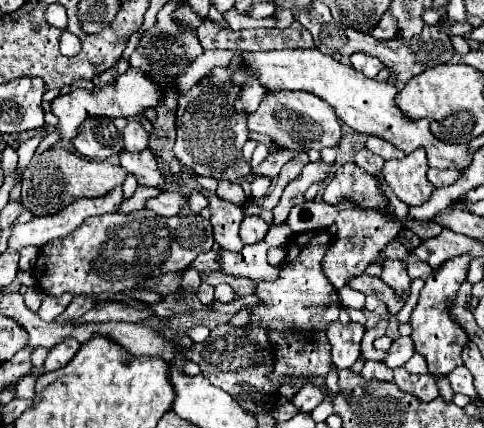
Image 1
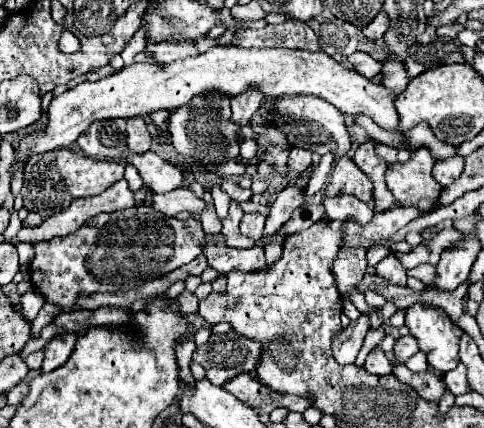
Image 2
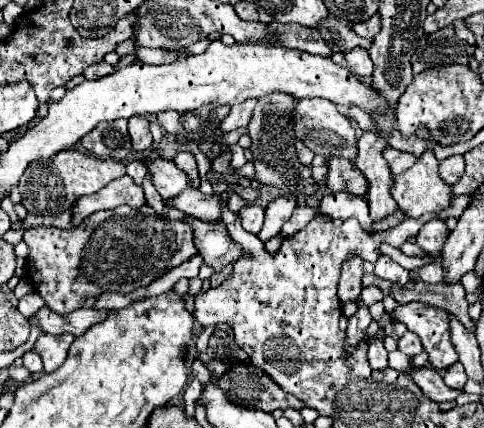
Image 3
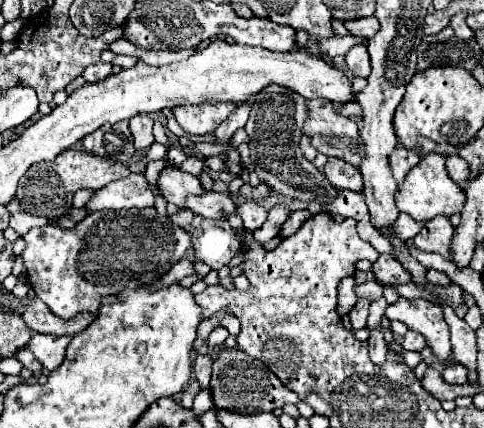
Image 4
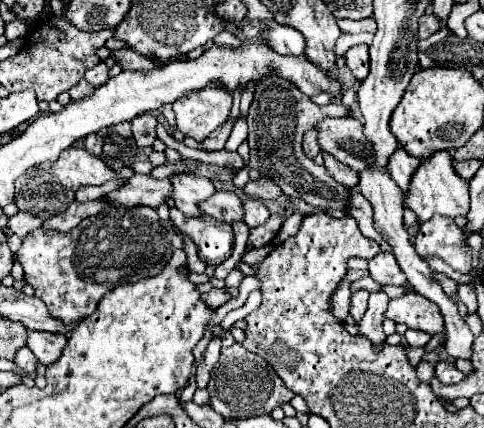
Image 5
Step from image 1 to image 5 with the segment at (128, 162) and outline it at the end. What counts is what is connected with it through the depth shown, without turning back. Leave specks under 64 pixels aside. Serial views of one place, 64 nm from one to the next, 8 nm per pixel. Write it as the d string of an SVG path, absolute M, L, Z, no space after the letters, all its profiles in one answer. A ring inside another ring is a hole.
M178 174L172 176L170 180L172 180L170 198L174 200L174 206L186 216L200 216L200 208L196 208L196 204L212 196L214 192L212 182L196 174Z

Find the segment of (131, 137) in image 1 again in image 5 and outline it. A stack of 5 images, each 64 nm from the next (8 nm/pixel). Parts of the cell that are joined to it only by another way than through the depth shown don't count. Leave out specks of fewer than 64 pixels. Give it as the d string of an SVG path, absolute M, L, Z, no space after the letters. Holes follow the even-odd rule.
M152 114L136 116L136 120L130 120L132 124L132 136L136 140L138 148L148 148L156 140L156 118Z

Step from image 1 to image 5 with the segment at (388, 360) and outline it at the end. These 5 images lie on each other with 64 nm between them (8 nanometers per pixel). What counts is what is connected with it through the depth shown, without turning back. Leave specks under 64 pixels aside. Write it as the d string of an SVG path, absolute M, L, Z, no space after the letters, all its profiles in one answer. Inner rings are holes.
M408 330L408 332L404 334L404 338L406 338L406 344L408 344L410 348L422 348L422 346L430 340L430 336L424 334L424 332L420 332L420 330Z

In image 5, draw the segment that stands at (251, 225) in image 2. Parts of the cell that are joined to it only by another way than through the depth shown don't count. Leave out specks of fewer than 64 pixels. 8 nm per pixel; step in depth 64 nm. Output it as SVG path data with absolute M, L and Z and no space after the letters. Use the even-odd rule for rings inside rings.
M246 200L244 202L244 224L248 228L256 228L256 226L264 224L268 220L268 216L270 216L270 212L258 200Z

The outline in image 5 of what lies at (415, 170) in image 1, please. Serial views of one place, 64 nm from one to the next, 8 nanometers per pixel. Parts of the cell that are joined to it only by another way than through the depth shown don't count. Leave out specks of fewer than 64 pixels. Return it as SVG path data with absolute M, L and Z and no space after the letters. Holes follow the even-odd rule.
M440 150L440 152L434 152L430 158L422 160L418 170L412 174L408 192L404 194L404 208L410 208L416 214L418 222L426 222L434 214L442 214L448 218L468 214L468 182L460 180L460 176L452 172L450 152Z

